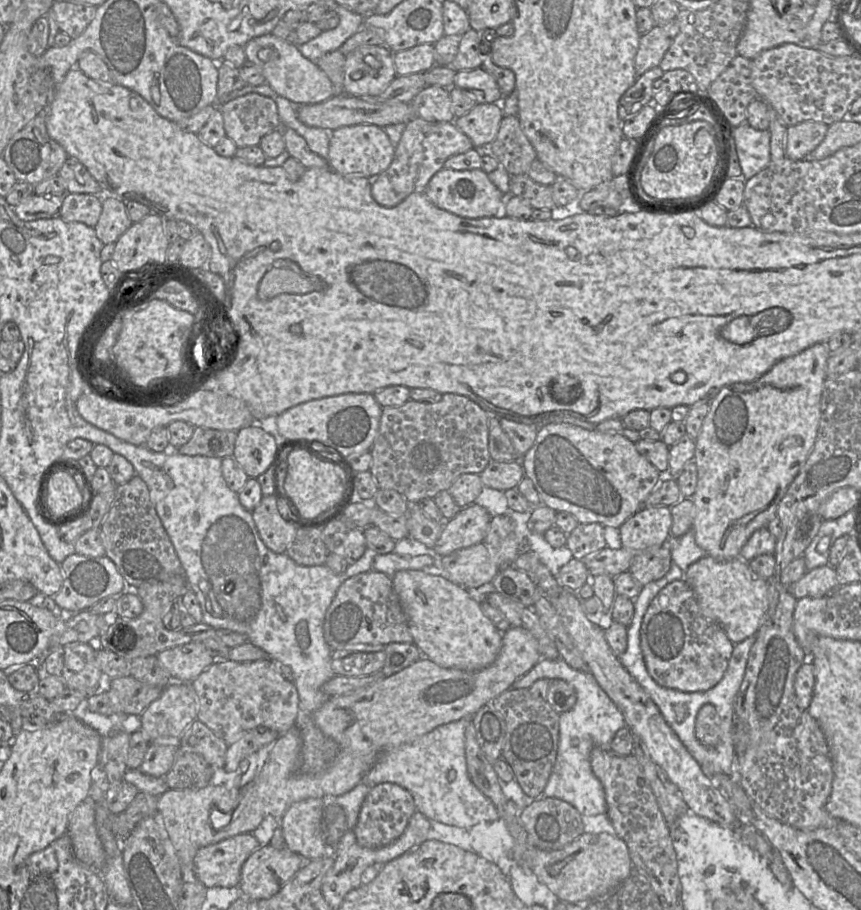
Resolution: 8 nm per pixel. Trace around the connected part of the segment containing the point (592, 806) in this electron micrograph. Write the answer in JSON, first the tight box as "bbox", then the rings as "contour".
{"bbox":[510,657,626,815],"contour":[[[561,657],[555,660],[541,659],[527,673],[516,679],[510,689],[528,689],[536,680],[542,678],[565,680],[573,685],[576,691],[575,705],[559,717],[557,756],[542,796],[561,799],[575,807],[581,815],[606,814],[605,791],[592,771],[590,753],[594,747],[611,750],[611,742],[616,732],[626,726],[624,717],[591,672],[576,670]]]}

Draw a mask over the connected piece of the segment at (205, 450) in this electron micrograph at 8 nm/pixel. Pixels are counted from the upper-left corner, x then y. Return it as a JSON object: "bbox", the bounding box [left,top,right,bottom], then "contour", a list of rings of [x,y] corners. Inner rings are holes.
{"bbox":[175,427,237,459],"contour":[[[194,427],[191,439],[175,451],[184,455],[201,455],[223,459],[233,456],[236,439],[237,431]]]}

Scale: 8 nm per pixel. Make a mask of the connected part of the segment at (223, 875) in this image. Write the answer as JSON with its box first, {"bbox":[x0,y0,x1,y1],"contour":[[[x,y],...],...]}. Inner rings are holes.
{"bbox":[194,833,260,887],"contour":[[[241,833],[200,848],[194,857],[197,880],[208,887],[238,887],[241,868],[250,854],[260,847],[252,833]]]}

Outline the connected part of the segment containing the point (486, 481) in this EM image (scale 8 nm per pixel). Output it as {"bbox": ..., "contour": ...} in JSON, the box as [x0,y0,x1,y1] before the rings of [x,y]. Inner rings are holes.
{"bbox":[479,459,525,492],"contour":[[[491,459],[479,475],[484,486],[504,492],[517,487],[525,472],[521,460],[497,462]]]}

